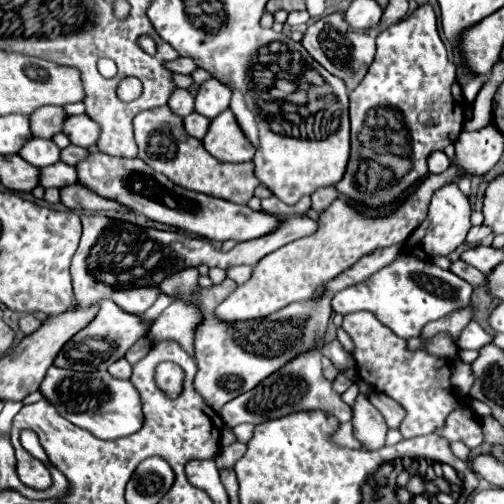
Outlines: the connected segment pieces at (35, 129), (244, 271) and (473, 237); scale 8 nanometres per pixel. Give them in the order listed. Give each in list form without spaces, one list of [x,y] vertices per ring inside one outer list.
[[[40,107],[36,113],[30,115],[30,125],[34,137],[52,139],[56,133],[62,131],[68,113],[62,107]]]
[[[238,265],[238,267],[230,267],[228,269],[228,277],[232,281],[236,281],[238,285],[246,283],[250,279],[250,275],[252,275],[252,267],[248,267],[248,265]]]
[[[480,225],[480,227],[472,227],[470,231],[468,231],[468,237],[466,237],[466,243],[470,243],[470,245],[476,245],[476,243],[480,243],[486,235],[490,235],[492,231],[486,227],[486,225]]]

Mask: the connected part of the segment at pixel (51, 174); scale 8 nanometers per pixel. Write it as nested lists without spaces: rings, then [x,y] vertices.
[[[58,161],[56,165],[44,167],[40,183],[42,183],[42,187],[58,187],[58,189],[62,189],[66,185],[74,185],[74,183],[78,183],[76,167],[66,165],[62,161]]]

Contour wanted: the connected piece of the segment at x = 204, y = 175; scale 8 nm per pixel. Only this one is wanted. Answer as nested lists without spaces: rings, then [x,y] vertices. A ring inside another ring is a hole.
[[[168,105],[138,113],[134,117],[134,137],[140,147],[138,157],[184,189],[234,203],[246,203],[254,195],[254,189],[260,185],[260,181],[254,175],[254,163],[222,163],[214,159],[204,149],[202,141],[186,133],[182,117],[172,113]]]

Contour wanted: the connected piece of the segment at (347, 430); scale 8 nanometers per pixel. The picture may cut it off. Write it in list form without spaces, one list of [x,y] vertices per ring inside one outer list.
[[[342,423],[340,427],[338,427],[338,431],[334,433],[334,441],[338,443],[338,445],[342,445],[342,447],[350,447],[350,449],[360,449],[362,447],[362,443],[354,437],[354,433],[352,433],[352,423]]]

